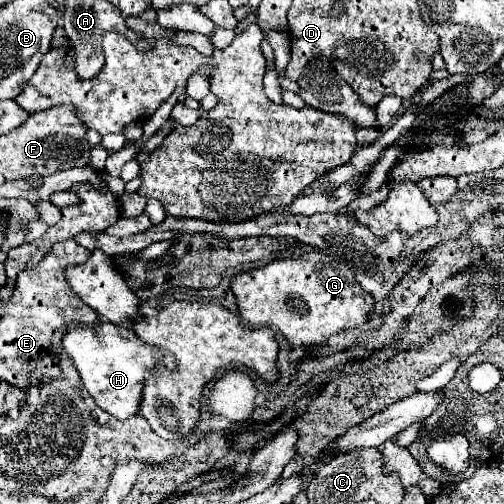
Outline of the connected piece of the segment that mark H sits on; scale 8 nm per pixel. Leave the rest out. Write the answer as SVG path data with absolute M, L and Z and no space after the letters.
M99 322L95 328L73 328L63 336L63 348L73 358L85 388L89 390L95 404L115 416L117 420L129 418L139 412L143 382L155 364L163 362L165 368L175 368L175 356L157 346L145 344L137 338L131 326L115 326L111 322Z

